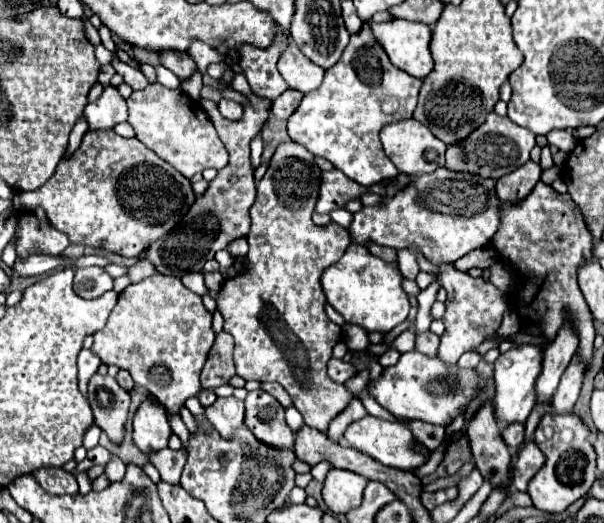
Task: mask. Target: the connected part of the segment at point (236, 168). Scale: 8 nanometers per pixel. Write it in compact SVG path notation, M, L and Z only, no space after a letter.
M236 74L234 78L234 90L244 94L248 98L248 104L244 104L244 116L238 122L226 120L214 102L202 100L204 112L210 116L220 140L224 142L230 162L218 170L218 176L208 184L206 192L196 198L196 202L190 206L190 212L182 218L180 226L174 228L170 234L162 236L156 240L148 250L146 250L146 260L150 260L160 274L174 274L182 276L188 270L190 272L200 272L206 260L212 260L218 250L224 250L232 240L244 238L250 232L250 206L256 200L256 182L254 182L254 168L250 162L250 140L256 136L264 122L270 116L270 106L272 102L266 98L258 98L246 80L244 74Z

